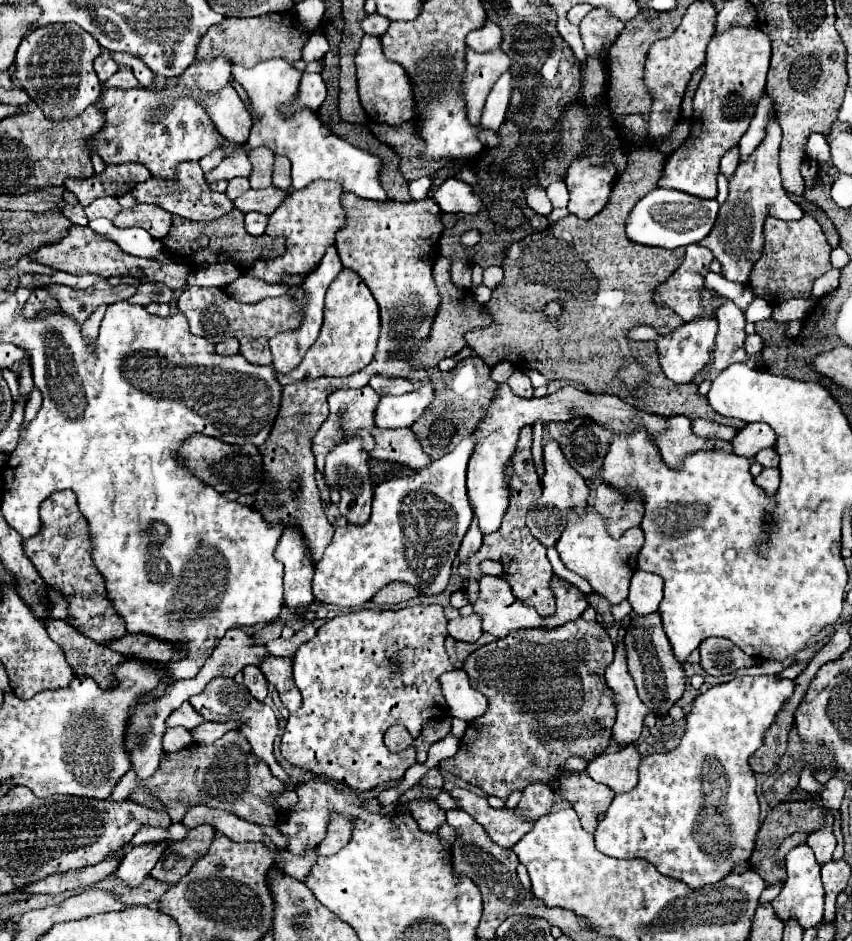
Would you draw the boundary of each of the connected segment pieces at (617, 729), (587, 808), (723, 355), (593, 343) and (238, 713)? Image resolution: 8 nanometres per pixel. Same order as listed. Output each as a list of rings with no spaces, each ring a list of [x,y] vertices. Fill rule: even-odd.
[[[620,630],[620,644],[614,654],[614,662],[606,670],[606,682],[614,692],[616,700],[616,724],[614,724],[614,740],[618,744],[632,744],[634,740],[640,738],[642,732],[642,722],[648,714],[648,710],[642,710],[642,700],[638,698],[638,692],[628,674],[626,668],[626,658],[624,658],[624,644],[622,644],[624,630]]]
[[[586,772],[568,774],[568,784],[556,784],[554,790],[572,802],[586,832],[596,830],[598,816],[608,810],[614,798],[614,792],[608,786],[594,782]]]
[[[724,298],[722,306],[716,310],[718,334],[714,350],[714,370],[722,370],[734,362],[746,362],[748,354],[744,350],[744,312],[730,300]]]
[[[648,148],[642,152],[630,152],[628,154],[628,168],[626,172],[616,180],[614,190],[610,194],[608,204],[592,218],[582,220],[576,216],[566,216],[558,222],[552,222],[546,230],[530,234],[518,242],[512,242],[506,248],[506,256],[502,258],[502,270],[504,280],[500,288],[492,290],[492,298],[488,304],[482,304],[484,312],[492,316],[492,324],[488,328],[474,328],[466,332],[466,344],[480,356],[490,368],[494,368],[498,362],[506,360],[516,370],[538,370],[548,380],[572,380],[582,384],[588,392],[594,394],[616,394],[620,398],[628,398],[628,390],[624,384],[620,384],[614,378],[614,372],[618,366],[626,360],[638,360],[648,368],[648,390],[646,398],[640,398],[636,402],[638,408],[658,414],[658,416],[686,416],[690,420],[704,418],[712,422],[720,422],[734,428],[744,428],[746,424],[742,420],[726,418],[714,412],[706,400],[706,396],[698,394],[698,384],[676,384],[668,380],[660,368],[658,362],[658,350],[656,342],[634,342],[628,338],[628,330],[638,324],[650,324],[658,330],[660,336],[672,334],[676,328],[684,326],[684,320],[676,316],[670,308],[664,308],[654,302],[656,288],[660,282],[664,282],[684,260],[684,248],[664,250],[664,248],[652,248],[642,244],[632,244],[632,240],[626,238],[624,224],[628,218],[628,212],[634,208],[634,204],[646,196],[646,192],[658,188],[658,180],[662,176],[666,164],[666,154],[662,154],[658,148]],[[548,302],[558,302],[562,306],[562,316],[556,320],[550,320],[544,314],[544,306]]]
[[[214,678],[210,684],[208,684],[208,692],[202,692],[202,694],[196,694],[188,700],[192,704],[192,708],[204,718],[204,720],[212,720],[212,722],[224,722],[224,720],[236,720],[236,722],[244,722],[240,724],[236,730],[250,742],[252,746],[252,752],[264,760],[268,766],[270,766],[270,772],[282,780],[284,784],[294,784],[296,782],[282,770],[282,766],[276,762],[274,754],[272,754],[272,744],[274,744],[274,738],[278,736],[278,720],[274,716],[274,710],[252,698],[252,694],[248,694],[248,688],[244,684],[238,684],[234,682],[232,678]]]

